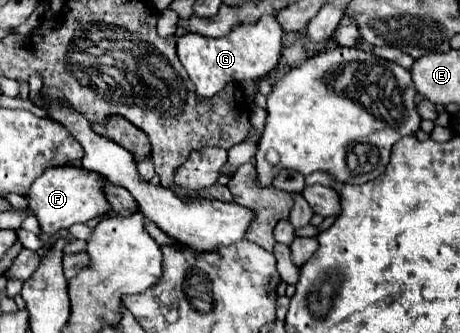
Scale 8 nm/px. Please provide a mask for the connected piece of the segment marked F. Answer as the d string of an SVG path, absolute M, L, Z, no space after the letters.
M63 165L51 167L41 177L37 177L29 191L29 207L35 211L43 233L55 235L61 229L69 229L75 223L87 223L89 219L103 217L111 211L109 201L103 193L103 179L97 173L89 173L83 167Z

